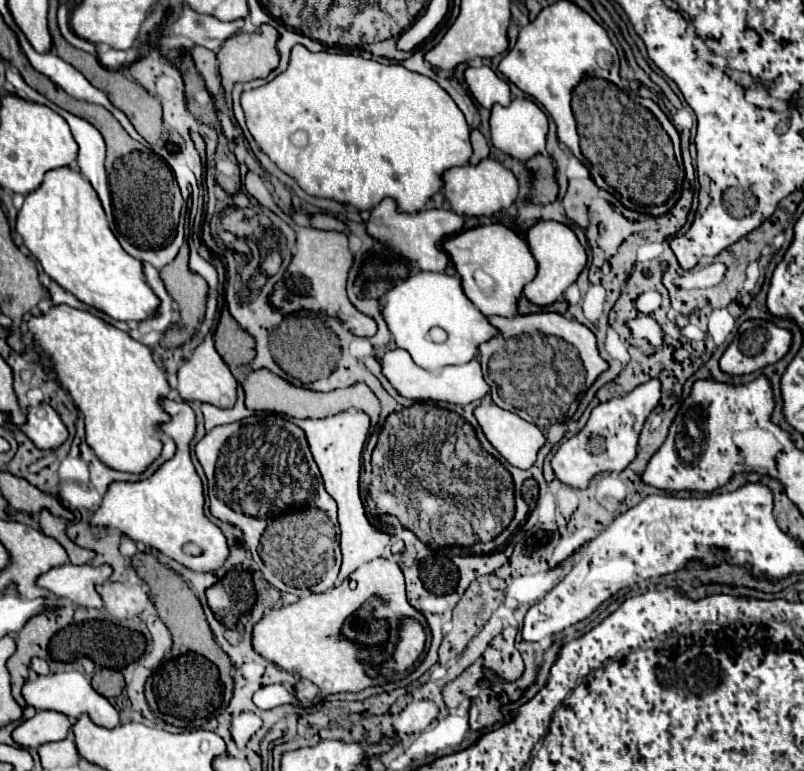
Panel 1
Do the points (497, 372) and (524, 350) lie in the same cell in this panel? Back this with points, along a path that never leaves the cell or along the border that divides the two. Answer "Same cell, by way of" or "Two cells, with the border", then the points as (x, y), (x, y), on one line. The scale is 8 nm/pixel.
Same cell, by way of (514, 368)

